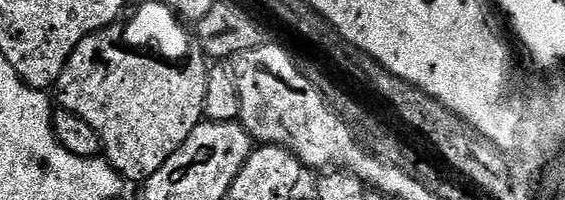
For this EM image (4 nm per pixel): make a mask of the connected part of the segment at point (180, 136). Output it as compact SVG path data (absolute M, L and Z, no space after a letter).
M115 22L110 27L103 28L101 32L94 32L88 38L84 38L84 42L80 42L80 46L76 46L76 50L68 58L68 62L58 79L56 93L58 92L59 101L57 100L57 103L61 107L69 110L72 114L84 118L84 122L88 122L88 126L92 126L92 130L96 130L96 134L102 143L104 159L121 174L123 181L130 182L130 180L135 180L135 182L141 182L147 180L152 174L156 174L156 170L160 170L160 166L164 166L164 162L168 162L168 158L172 158L172 154L176 154L176 150L180 150L180 146L188 138L188 134L192 134L192 130L196 130L196 126L203 123L204 90L208 86L208 78L206 77L208 64L201 55L198 55L198 57L196 54L191 55L181 62L167 62L157 55L143 54L141 51L131 50L124 46L123 29L121 23Z

